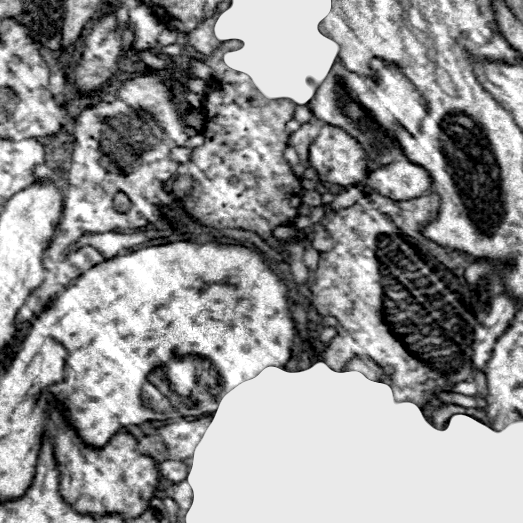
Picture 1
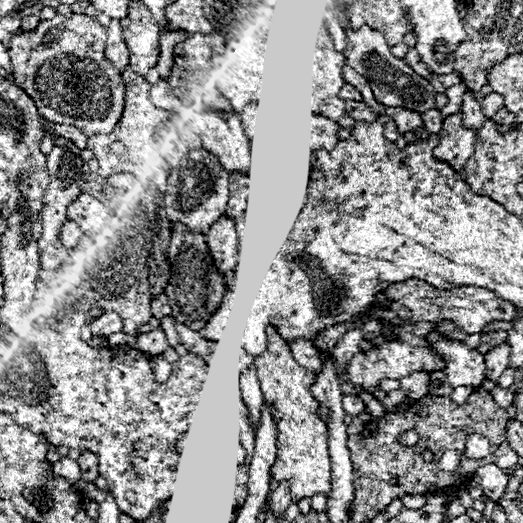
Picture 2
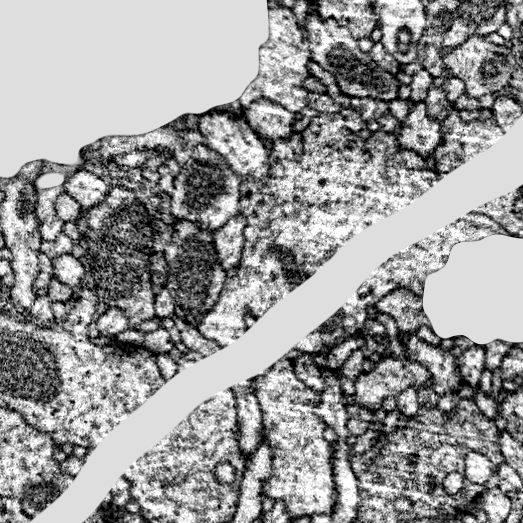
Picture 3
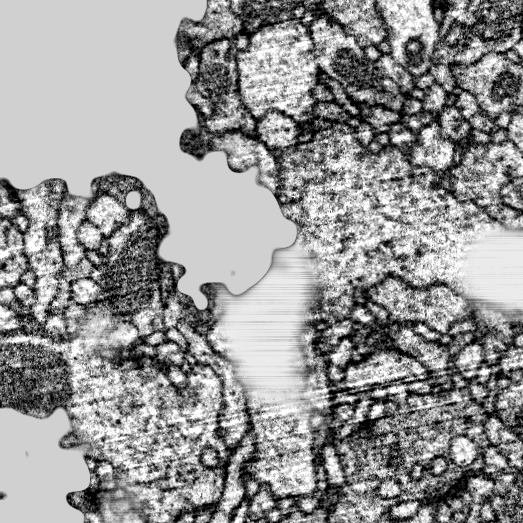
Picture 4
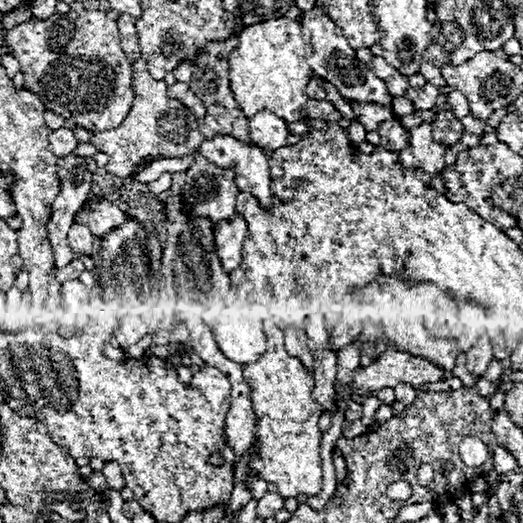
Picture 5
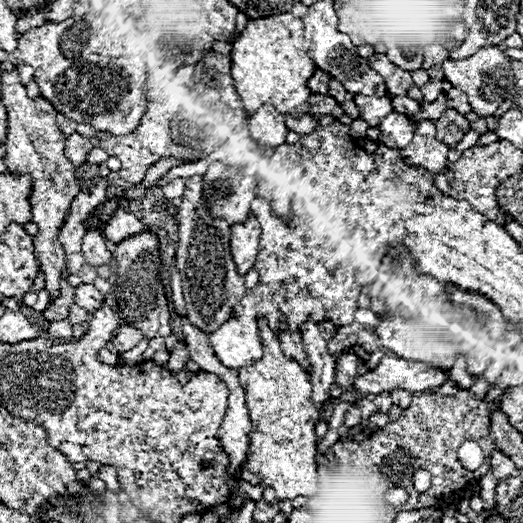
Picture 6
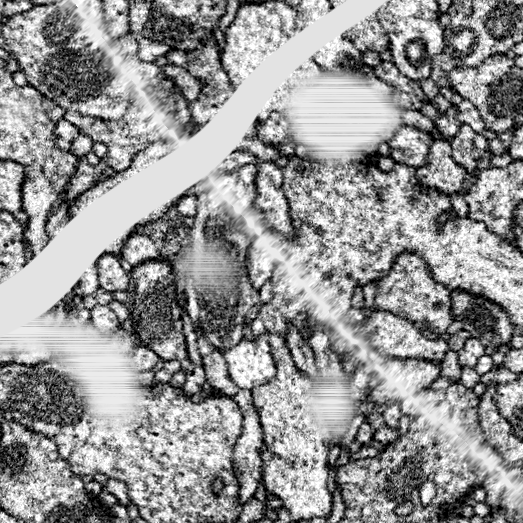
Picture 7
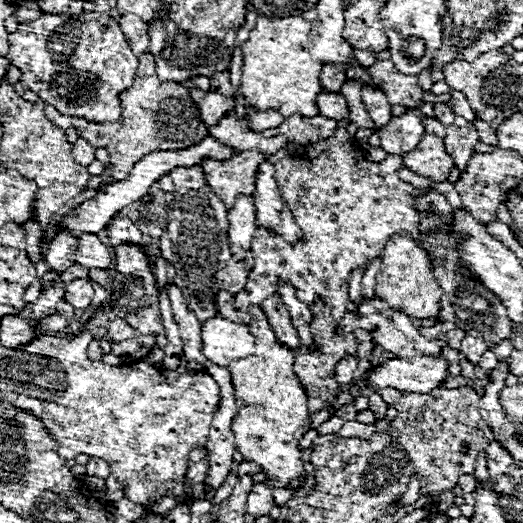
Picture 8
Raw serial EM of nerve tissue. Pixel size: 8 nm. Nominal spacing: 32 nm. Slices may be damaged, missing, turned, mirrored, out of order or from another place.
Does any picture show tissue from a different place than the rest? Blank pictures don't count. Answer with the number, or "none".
1

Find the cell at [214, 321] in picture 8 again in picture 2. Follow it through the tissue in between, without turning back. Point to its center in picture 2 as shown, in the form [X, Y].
[366, 217]

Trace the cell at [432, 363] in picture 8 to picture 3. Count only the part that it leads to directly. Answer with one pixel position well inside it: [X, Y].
[390, 377]

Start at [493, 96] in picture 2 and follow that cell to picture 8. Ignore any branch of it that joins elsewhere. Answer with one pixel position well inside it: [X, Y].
[459, 105]

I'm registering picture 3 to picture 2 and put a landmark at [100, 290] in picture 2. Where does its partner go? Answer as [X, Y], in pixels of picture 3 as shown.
[102, 285]

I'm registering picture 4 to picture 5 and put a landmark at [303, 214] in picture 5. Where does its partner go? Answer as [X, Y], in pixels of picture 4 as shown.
[312, 215]

